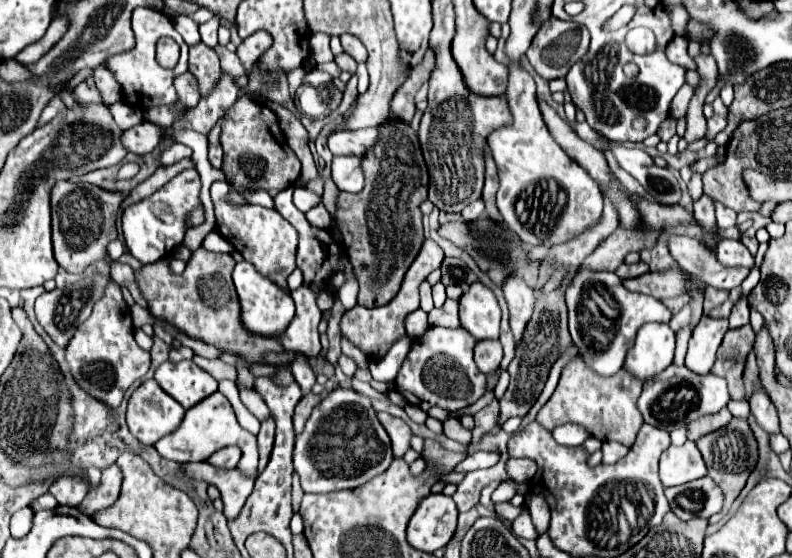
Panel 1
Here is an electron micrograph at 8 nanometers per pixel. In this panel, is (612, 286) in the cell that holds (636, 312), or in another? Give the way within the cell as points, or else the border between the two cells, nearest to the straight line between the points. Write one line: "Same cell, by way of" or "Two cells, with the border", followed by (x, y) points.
Same cell, by way of (623, 300)

